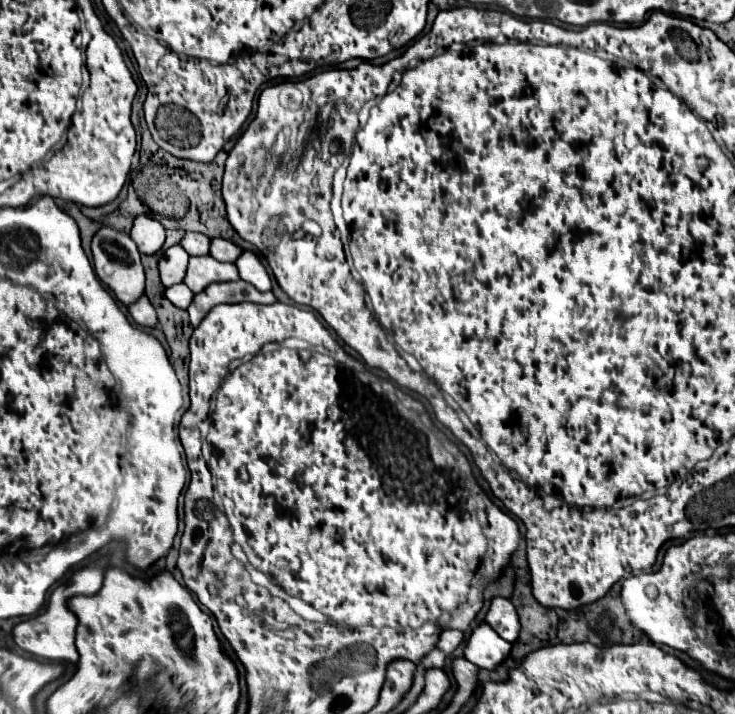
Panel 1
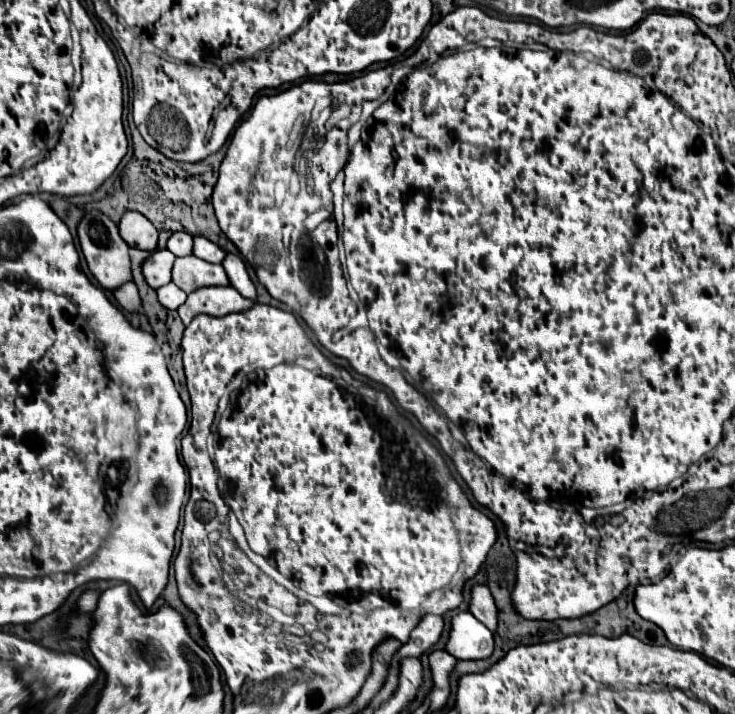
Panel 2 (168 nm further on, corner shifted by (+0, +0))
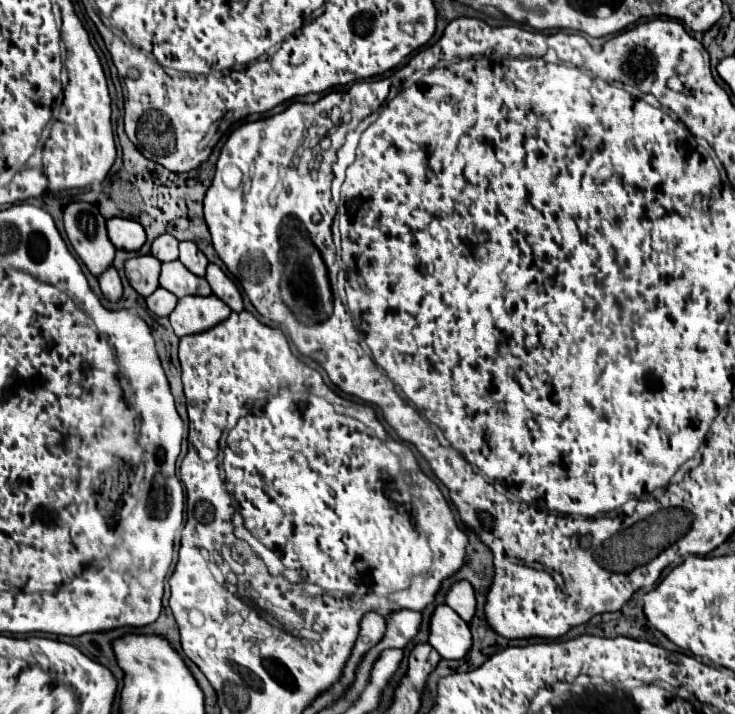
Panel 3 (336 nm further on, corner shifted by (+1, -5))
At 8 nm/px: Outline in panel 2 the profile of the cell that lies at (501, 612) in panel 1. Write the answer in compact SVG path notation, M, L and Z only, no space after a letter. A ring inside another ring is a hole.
M475 584L471 588L471 602L469 602L469 612L485 624L491 632L497 628L497 606L493 602L493 596L487 586Z

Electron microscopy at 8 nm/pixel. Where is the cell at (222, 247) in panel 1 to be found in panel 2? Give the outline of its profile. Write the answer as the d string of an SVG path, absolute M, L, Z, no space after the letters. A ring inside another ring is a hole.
M203 236L193 238L193 254L205 262L211 262L211 264L219 264L225 258L225 252L217 244L205 240Z

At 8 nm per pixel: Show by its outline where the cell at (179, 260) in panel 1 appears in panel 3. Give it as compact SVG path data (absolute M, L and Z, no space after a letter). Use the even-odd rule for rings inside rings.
M144 255L144 257L134 257L126 261L126 277L130 279L130 285L144 297L152 295L160 283L160 267L162 263L154 255Z

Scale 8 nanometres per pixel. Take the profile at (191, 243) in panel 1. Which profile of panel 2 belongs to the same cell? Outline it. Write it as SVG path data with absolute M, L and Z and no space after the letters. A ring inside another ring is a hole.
M173 232L167 240L167 248L175 256L187 256L193 252L193 238L187 232Z

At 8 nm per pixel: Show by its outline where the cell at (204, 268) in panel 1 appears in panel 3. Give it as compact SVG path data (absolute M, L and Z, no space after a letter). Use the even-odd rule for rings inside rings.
M180 261L162 263L160 285L164 289L172 291L176 297L186 297L186 295L212 295L212 289L210 289L210 283L206 281L206 277L194 275Z

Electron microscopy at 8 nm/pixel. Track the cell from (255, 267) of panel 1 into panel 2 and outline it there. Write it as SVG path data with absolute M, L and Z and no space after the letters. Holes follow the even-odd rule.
M227 254L227 256L223 258L221 266L225 268L225 274L227 274L227 278L229 278L229 284L235 286L235 290L237 290L241 296L245 296L245 298L249 298L249 300L255 300L255 294L257 294L257 292L255 292L255 284L253 284L251 278L249 278L249 272L247 272L247 266L245 266L243 258L237 256L237 254Z

